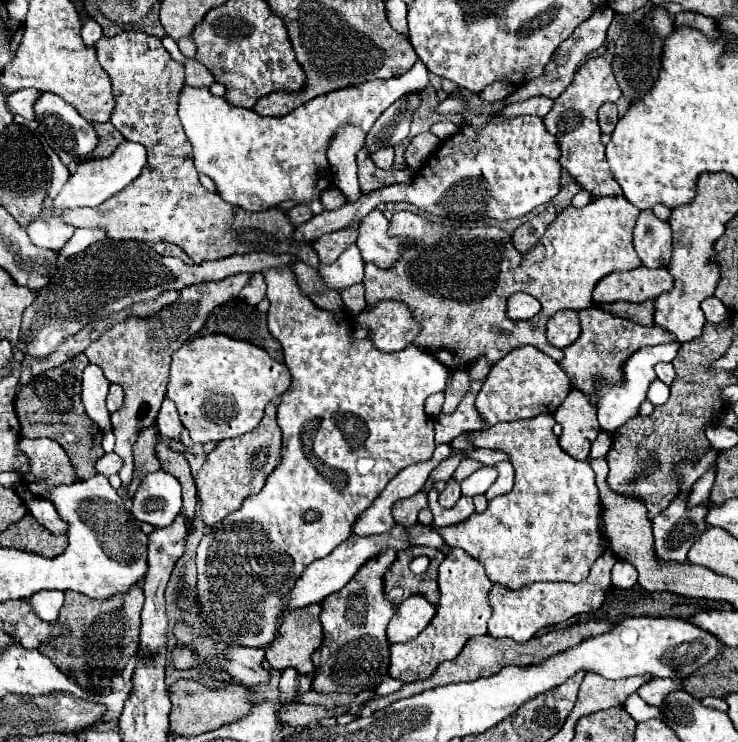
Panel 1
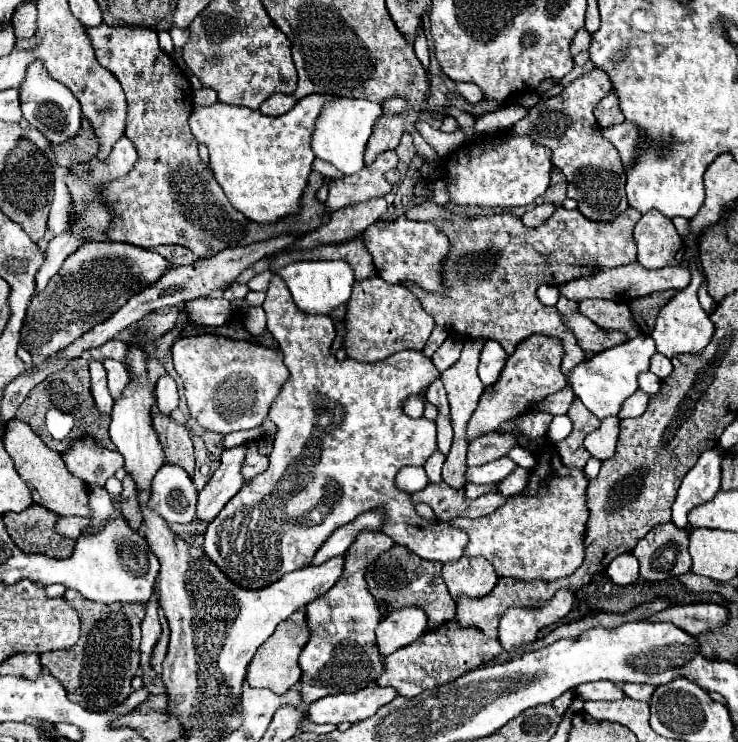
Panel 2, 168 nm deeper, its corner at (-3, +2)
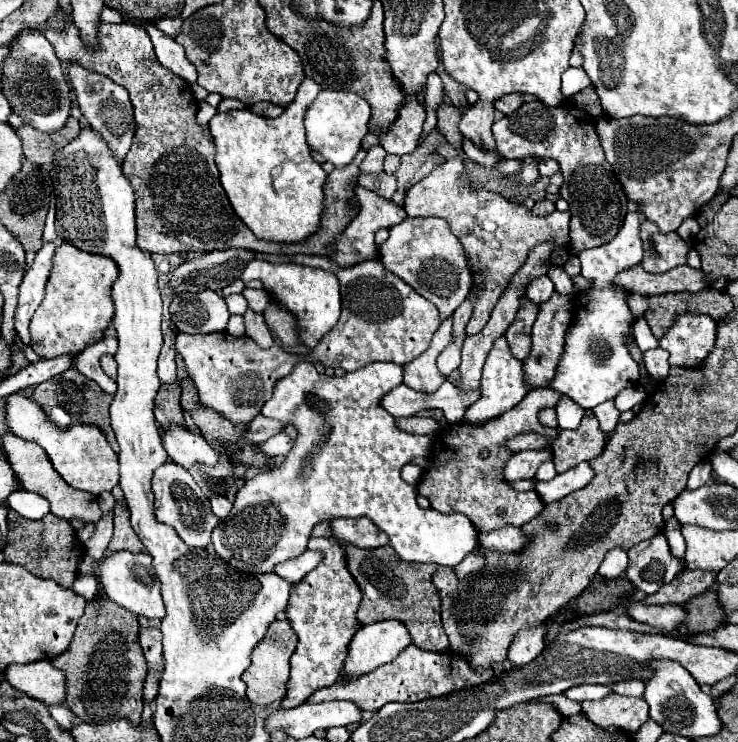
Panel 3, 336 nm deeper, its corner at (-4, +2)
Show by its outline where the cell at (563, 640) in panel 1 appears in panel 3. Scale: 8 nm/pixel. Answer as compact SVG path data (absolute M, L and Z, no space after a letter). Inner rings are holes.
M682 570L670 584L664 584L656 594L646 596L644 604L686 604L690 598L708 590L716 574L704 570Z

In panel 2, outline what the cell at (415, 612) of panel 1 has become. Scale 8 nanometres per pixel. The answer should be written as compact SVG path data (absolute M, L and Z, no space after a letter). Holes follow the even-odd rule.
M401 608L397 612L391 612L387 618L383 618L375 630L377 634L377 648L381 648L381 656L389 656L395 650L409 646L411 642L415 642L427 628L427 616L421 614L421 610L417 608Z

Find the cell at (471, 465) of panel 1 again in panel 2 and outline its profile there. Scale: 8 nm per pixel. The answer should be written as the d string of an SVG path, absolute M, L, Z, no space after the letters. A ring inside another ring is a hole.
M489 432L485 436L479 436L469 442L467 452L467 466L481 466L487 462L493 462L501 456L507 456L507 452L517 446L517 438L511 434L499 434Z

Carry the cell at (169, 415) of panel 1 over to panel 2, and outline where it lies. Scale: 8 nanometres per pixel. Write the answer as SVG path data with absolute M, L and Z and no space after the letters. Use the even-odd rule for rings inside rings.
M163 374L163 376L157 380L155 398L157 398L155 404L157 404L157 408L159 408L163 414L171 414L171 412L177 408L177 402L179 402L177 384L175 384L175 380L173 380L169 374Z

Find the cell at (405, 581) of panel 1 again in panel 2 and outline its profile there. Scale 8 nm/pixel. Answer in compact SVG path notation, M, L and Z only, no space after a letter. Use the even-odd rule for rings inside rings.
M393 546L387 552L379 554L379 558L371 562L367 568L367 586L379 604L381 616L413 606L413 608L421 608L427 614L427 630L433 630L445 622L451 622L455 618L455 600L451 598L441 578L441 568L443 568L441 562L423 560L411 554L403 546Z

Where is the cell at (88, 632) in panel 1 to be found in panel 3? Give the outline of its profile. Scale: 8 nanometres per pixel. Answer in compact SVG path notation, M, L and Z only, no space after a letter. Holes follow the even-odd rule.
M102 598L100 602L92 600L86 604L86 612L78 622L76 636L70 644L70 648L52 658L54 666L64 672L66 676L66 706L84 722L88 724L106 724L114 718L130 718L134 724L140 722L142 716L142 688L146 678L146 660L142 654L142 646L138 642L138 616L130 610L122 610L122 606L110 602L108 598Z

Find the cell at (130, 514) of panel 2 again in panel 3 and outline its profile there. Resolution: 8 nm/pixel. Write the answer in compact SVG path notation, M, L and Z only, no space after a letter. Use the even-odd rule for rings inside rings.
M122 500L114 508L114 536L112 536L110 546L104 556L110 556L116 550L140 552L142 548L144 548L144 544L140 542L140 538L134 534L132 526L130 526L130 510L128 510L126 502Z

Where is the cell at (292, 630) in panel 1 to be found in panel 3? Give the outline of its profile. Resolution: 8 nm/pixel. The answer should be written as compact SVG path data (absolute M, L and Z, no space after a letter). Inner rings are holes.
M286 618L276 620L274 626L270 626L266 638L254 648L250 668L242 674L242 680L248 686L246 694L248 694L250 702L272 704L272 702L284 698L286 684L288 684L288 678L290 678L290 656L296 650L296 644L298 644L298 636L296 636L296 632L292 630L292 626Z

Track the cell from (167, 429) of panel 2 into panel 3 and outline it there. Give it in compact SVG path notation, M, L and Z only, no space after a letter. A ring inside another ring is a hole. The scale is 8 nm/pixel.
M162 386L154 398L156 408L156 420L160 424L162 430L168 430L172 424L176 426L184 426L184 414L182 414L182 406L180 406L180 390L166 390L166 386Z

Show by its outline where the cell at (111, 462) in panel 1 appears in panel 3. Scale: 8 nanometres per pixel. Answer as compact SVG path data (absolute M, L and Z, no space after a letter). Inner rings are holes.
M12 394L8 398L6 418L8 418L8 428L14 434L26 440L34 440L46 450L52 466L70 486L98 496L100 492L112 490L118 484L118 478L120 478L118 456L96 426L74 424L74 426L68 426L66 430L60 430L46 418L42 408L34 400L30 400L28 396L20 396L20 394Z

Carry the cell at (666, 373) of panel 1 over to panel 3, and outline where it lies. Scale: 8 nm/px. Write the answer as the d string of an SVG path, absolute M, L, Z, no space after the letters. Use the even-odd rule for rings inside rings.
M654 348L654 350L648 350L644 352L644 364L646 364L646 370L648 374L660 382L668 376L668 370L670 370L670 364L668 364L668 354L664 348Z

